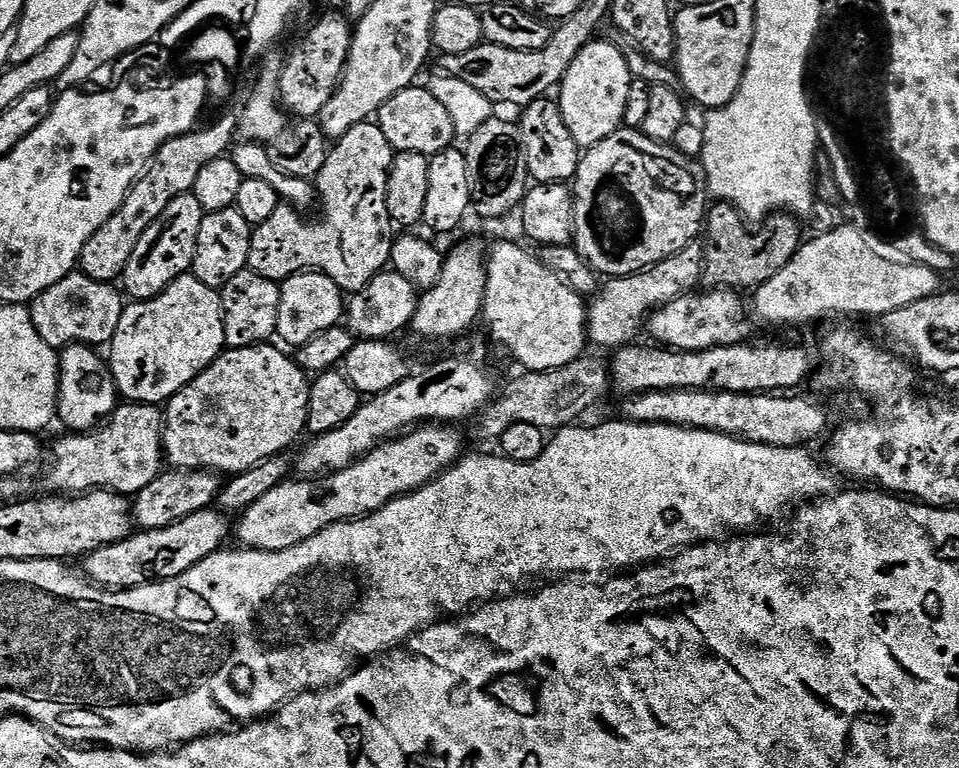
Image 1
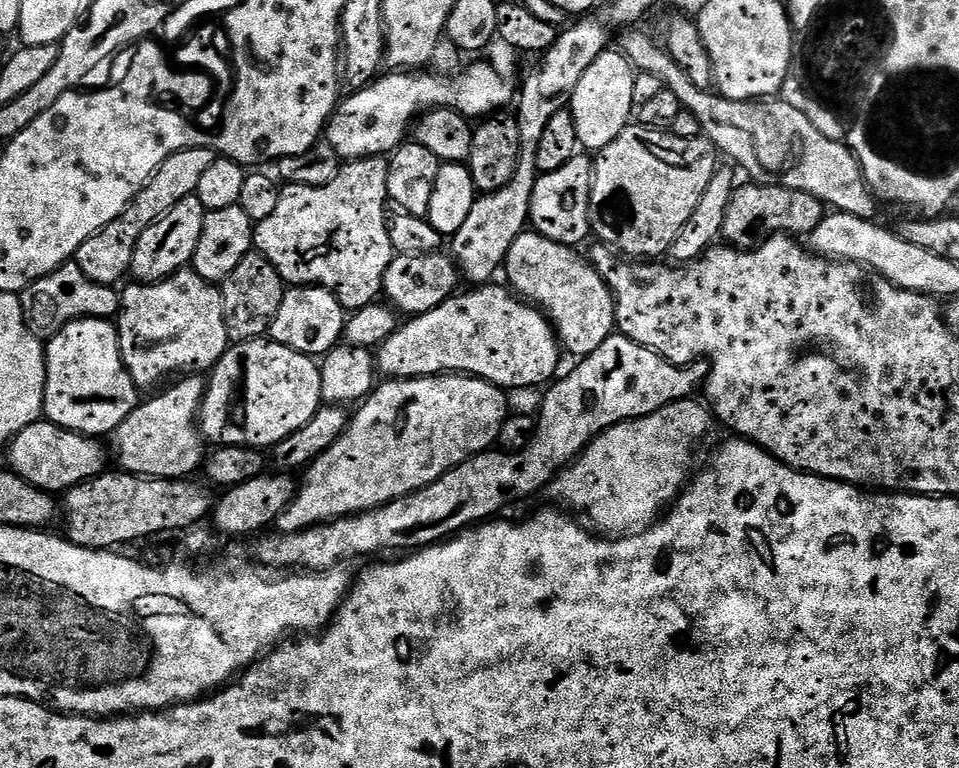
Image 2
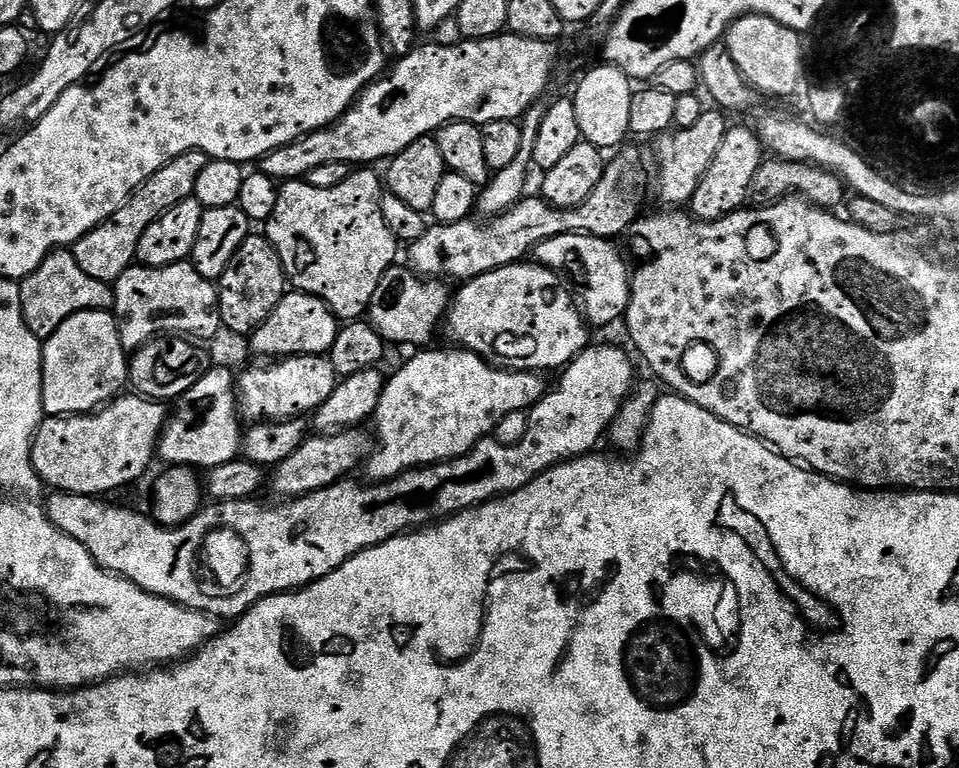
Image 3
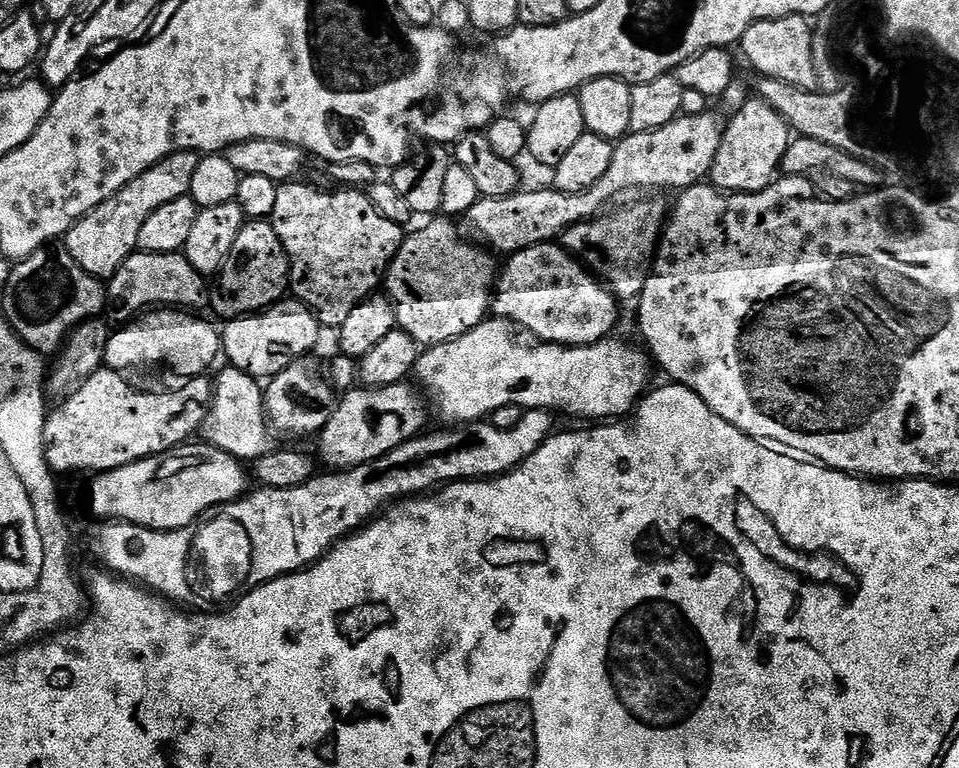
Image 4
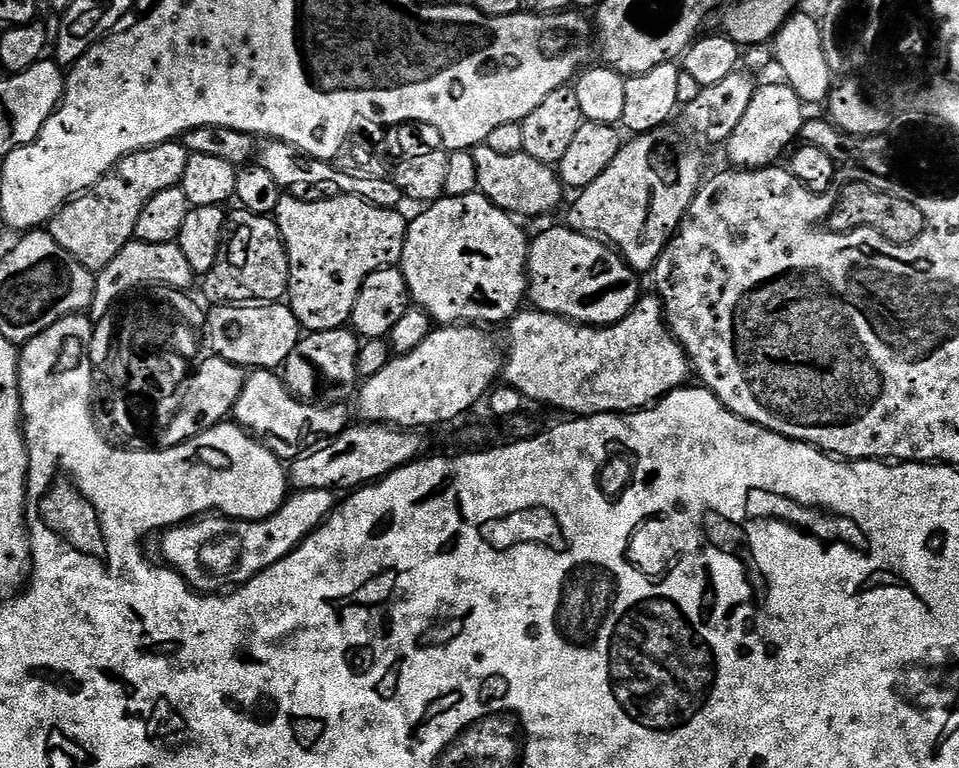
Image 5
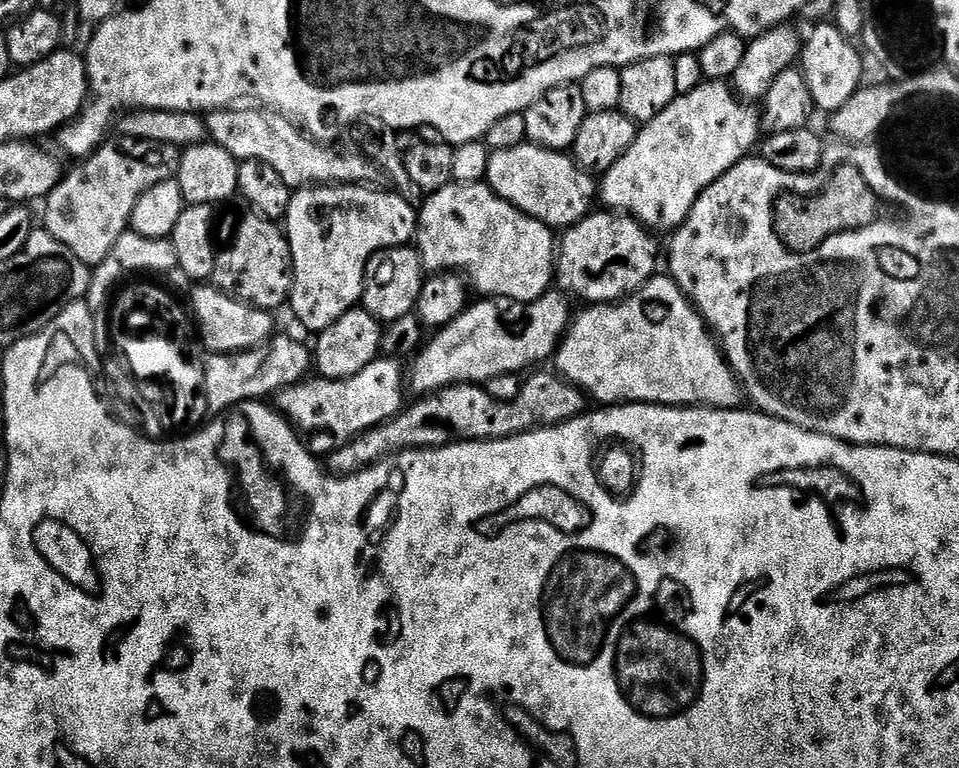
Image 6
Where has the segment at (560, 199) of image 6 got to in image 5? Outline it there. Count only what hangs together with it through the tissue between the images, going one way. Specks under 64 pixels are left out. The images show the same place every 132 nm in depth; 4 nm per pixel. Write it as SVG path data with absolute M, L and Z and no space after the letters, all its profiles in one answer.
M486 146L475 149L472 157L474 166L478 166L479 192L504 212L511 212L517 218L544 216L560 203L565 203L566 189L560 182L557 169L551 164L538 162L538 158L530 158L524 151L503 156Z

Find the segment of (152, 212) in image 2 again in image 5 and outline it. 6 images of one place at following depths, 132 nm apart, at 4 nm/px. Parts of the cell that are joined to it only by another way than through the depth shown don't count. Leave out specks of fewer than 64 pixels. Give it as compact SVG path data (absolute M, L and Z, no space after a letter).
M169 142L122 157L95 186L62 205L48 221L46 231L66 254L86 266L89 272L99 272L118 258L118 250L132 243L146 202L150 202L154 194L179 185L186 174L189 155L183 143Z

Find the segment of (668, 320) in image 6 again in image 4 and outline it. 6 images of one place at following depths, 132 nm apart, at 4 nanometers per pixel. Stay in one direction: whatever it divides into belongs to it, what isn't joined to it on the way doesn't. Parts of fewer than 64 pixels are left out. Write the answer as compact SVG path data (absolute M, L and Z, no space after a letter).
M485 318L478 326L474 326L474 330L470 330L466 334L462 334L458 338L454 338L450 342L442 342L441 344L433 344L425 347L420 353L420 357L416 359L416 367L414 369L415 379L418 381L419 387L426 393L427 399L436 407L436 412L445 421L448 426L459 426L461 424L470 424L473 422L483 421L485 418L491 417L494 410L498 410L502 406L518 406L525 410L534 408L543 408L551 410L553 413L565 412L568 416L581 416L584 422L604 422L609 418L624 418L629 415L639 405L642 397L645 395L646 389L649 387L648 375L654 372L653 365L650 363L650 356L643 347L631 348L624 340L616 340L617 338L605 338L596 344L583 344L580 348L569 348L566 344L546 344L543 342L528 342L532 344L519 344L516 341L518 335L517 329L511 320L501 320L499 318Z

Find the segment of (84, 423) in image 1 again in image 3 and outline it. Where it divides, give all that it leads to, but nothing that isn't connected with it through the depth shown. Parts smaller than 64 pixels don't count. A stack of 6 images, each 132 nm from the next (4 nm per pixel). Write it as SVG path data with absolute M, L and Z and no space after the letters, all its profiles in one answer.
M107 309L71 315L43 341L42 350L42 400L47 417L96 411L116 399L129 385L129 359L121 345L115 315Z

